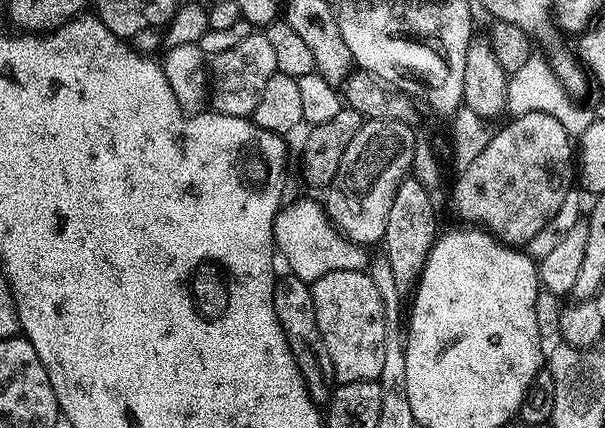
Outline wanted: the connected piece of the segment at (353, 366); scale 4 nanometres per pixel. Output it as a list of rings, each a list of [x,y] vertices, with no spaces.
[[[335,270],[312,281],[311,287],[315,298],[315,318],[319,322],[319,334],[323,338],[323,346],[327,346],[327,354],[331,354],[336,383],[378,381],[384,358],[384,306],[372,275],[368,271]]]

